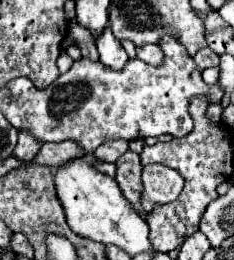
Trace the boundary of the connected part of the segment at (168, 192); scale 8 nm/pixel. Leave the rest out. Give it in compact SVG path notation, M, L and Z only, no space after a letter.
M146 165L142 173L142 183L142 205L146 213L152 213L156 205L172 203L184 187L182 175L166 165Z

